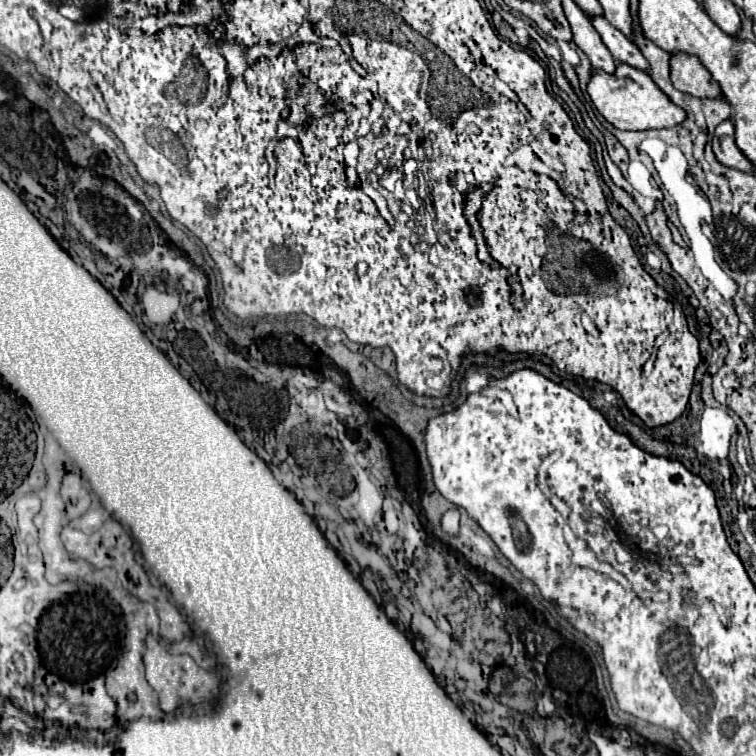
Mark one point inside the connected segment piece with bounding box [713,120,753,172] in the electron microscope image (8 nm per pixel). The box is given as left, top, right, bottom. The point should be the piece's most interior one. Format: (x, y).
(724, 148)

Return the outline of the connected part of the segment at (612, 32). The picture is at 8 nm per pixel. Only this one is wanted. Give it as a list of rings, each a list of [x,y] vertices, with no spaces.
[[[591,16],[589,18],[595,26],[595,30],[601,34],[603,38],[603,44],[609,48],[611,56],[617,60],[617,62],[625,62],[629,66],[635,66],[639,70],[647,70],[649,64],[647,60],[641,56],[641,52],[633,46],[633,42],[623,36],[623,32],[619,32],[613,24],[607,24],[607,18],[605,16]]]

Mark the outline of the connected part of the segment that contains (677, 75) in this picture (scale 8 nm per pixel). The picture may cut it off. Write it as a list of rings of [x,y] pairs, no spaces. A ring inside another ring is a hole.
[[[687,52],[671,54],[671,84],[687,94],[697,98],[717,98],[721,96],[719,84],[711,78],[707,68],[701,64],[697,56]]]

